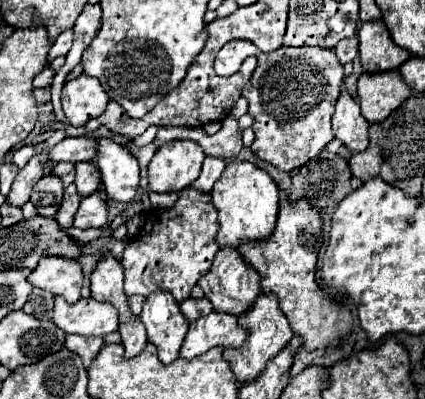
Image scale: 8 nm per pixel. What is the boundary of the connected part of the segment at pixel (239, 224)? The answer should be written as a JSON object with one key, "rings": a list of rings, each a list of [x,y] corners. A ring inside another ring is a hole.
{"rings":[[[230,162],[212,190],[212,204],[218,210],[218,236],[220,246],[238,246],[242,240],[268,238],[276,224],[278,214],[278,186],[276,182],[252,162]]]}

